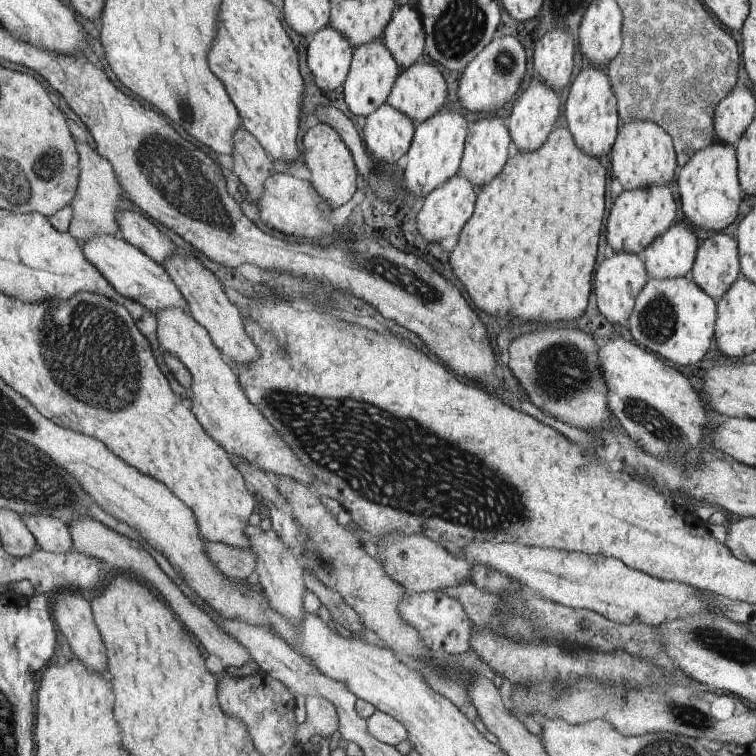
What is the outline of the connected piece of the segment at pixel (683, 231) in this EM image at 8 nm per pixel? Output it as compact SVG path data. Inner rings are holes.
M672 224L642 253L650 278L679 278L692 270L698 240L686 224Z

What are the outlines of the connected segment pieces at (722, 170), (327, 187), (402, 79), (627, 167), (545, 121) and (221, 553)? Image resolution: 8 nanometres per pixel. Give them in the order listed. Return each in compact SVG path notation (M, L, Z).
M716 140L696 152L695 157L682 168L678 176L678 194L682 204L680 208L692 227L698 226L706 232L716 233L736 220L740 203L745 196L738 176L736 148L732 144Z
M325 123L316 124L308 131L302 133L302 147L304 160L310 170L310 182L314 190L332 206L337 209L351 200L356 192L356 168L354 158L346 142L338 136L338 132Z
M421 61L402 70L387 103L418 124L440 112L445 106L446 94L448 86L438 68Z
M648 120L625 122L624 128L620 128L615 147L608 154L608 160L612 164L612 174L622 183L624 190L669 185L679 165L670 134L656 122Z
M535 76L529 87L514 102L512 114L507 120L511 125L511 136L516 142L517 151L534 152L550 139L552 130L556 126L556 120L560 116L560 100L554 92L556 90L550 84L544 84L544 80Z
M206 542L207 556L230 580L249 580L254 578L256 570L256 554L251 547L236 548L220 542Z

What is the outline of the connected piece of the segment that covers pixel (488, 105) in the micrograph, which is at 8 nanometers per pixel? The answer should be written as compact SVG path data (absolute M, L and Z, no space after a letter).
M497 35L462 74L458 86L458 100L470 112L478 112L478 114L497 112L516 96L524 74L526 74L526 52L522 44L512 36Z

